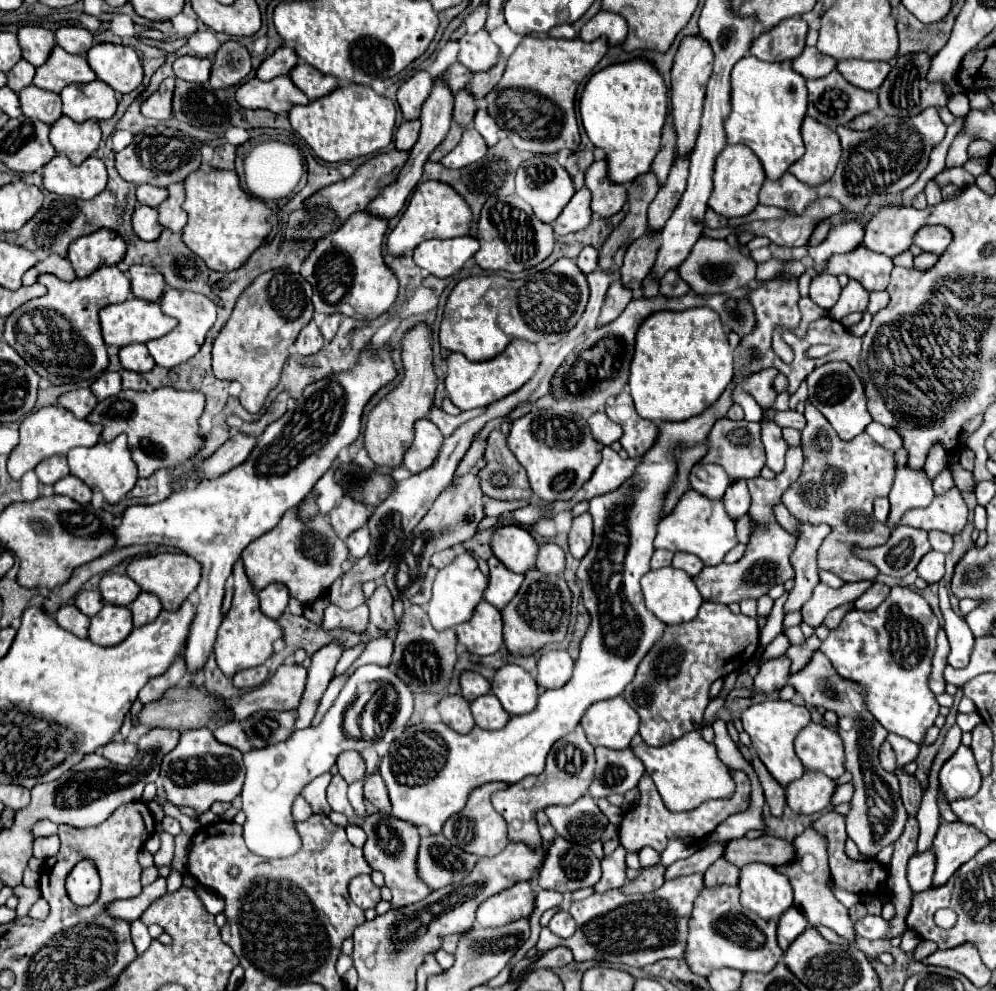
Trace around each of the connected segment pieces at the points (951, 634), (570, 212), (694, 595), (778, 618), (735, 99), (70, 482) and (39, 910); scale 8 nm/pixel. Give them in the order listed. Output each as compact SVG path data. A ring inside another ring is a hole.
M939 582L939 600L941 600L941 610L943 610L943 616L945 616L945 632L947 632L947 638L949 638L949 644L951 644L951 652L949 652L949 658L947 662L953 666L953 668L965 668L969 664L969 656L971 656L971 650L973 650L973 632L971 628L965 624L963 618L959 618L951 606L949 606L949 596L947 596L947 586L945 582Z
M585 186L573 194L571 202L565 206L561 216L553 222L553 230L557 236L565 236L565 234L583 230L583 226L591 222L591 206L589 206L591 202L589 200L591 200L591 192L587 192Z
M661 568L661 570L649 570L643 578L641 578L641 590L645 596L645 604L647 608L665 624L679 624L679 622L689 622L697 616L699 606L703 604L703 598L693 582L691 576L687 576L687 572L677 570L677 568Z
M788 592L779 597L773 605L767 624L760 630L759 646L765 648L777 635L782 633L782 622L784 619L783 607L788 598Z
M745 56L743 60L739 60L739 62L735 64L735 68L733 68L733 72L731 72L731 112L729 112L729 116L727 116L725 122L723 122L723 124L725 124L725 134L727 134L727 144L745 144L745 146L749 146L749 148L757 154L757 158L761 160L767 180L779 180L779 178L787 172L787 168L789 168L793 162L797 162L797 160L805 154L805 146L803 146L803 140L801 140L801 122L803 122L803 118L805 118L805 112L807 112L807 88L805 88L805 78L799 76L799 74L791 68L791 62L773 62L773 64L769 64L769 62L761 62L761 60L755 58L755 56Z
M65 476L63 480L59 480L55 486L53 486L55 494L65 494L69 498L73 498L75 502L81 502L81 504L89 504L91 502L91 488L87 488L87 484L83 484L79 478L75 476Z
M39 898L39 900L31 906L29 916L31 916L31 918L35 918L35 920L43 920L43 918L47 916L47 912L49 912L49 904L47 904L47 900Z

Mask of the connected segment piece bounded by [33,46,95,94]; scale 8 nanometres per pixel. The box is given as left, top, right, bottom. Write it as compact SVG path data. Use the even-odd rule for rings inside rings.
M55 46L49 60L37 68L33 84L59 94L69 84L87 84L91 80L95 80L95 72L89 68L85 56L75 56Z

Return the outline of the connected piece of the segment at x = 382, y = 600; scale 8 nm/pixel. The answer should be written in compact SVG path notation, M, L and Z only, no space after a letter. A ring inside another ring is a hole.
M379 586L373 596L367 600L367 606L371 610L371 622L375 628L379 630L385 630L385 632L391 632L391 630L399 630L399 622L393 614L393 598L391 594L387 592L387 586Z

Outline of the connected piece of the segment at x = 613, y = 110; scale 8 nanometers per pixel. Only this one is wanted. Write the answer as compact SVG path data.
M631 60L631 62L607 66L589 78L579 102L581 102L579 112L581 112L585 132L593 142L593 146L605 150L607 176L613 184L627 184L633 182L637 176L649 172L651 160L659 152L661 130L667 118L667 102L669 102L667 88L661 74L657 74L657 70L647 60Z

